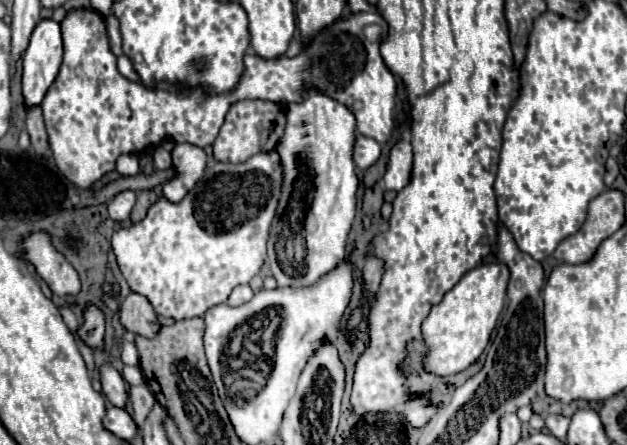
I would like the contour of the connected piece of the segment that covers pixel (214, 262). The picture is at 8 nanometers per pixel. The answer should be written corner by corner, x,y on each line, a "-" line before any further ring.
276,150
258,152
240,164
210,162
198,184
180,202
170,202
162,196
148,208
144,220
114,232
112,250
130,290
144,294
160,316
174,320
202,316
210,306
226,302
230,290
238,284
248,284
266,260
266,242
280,192
282,162

